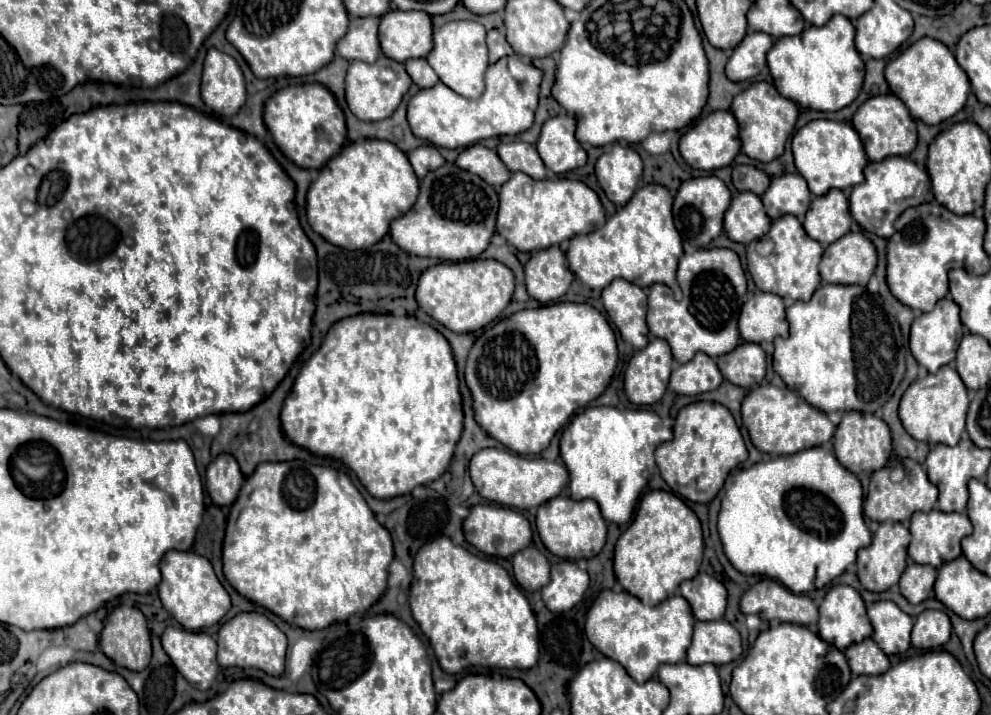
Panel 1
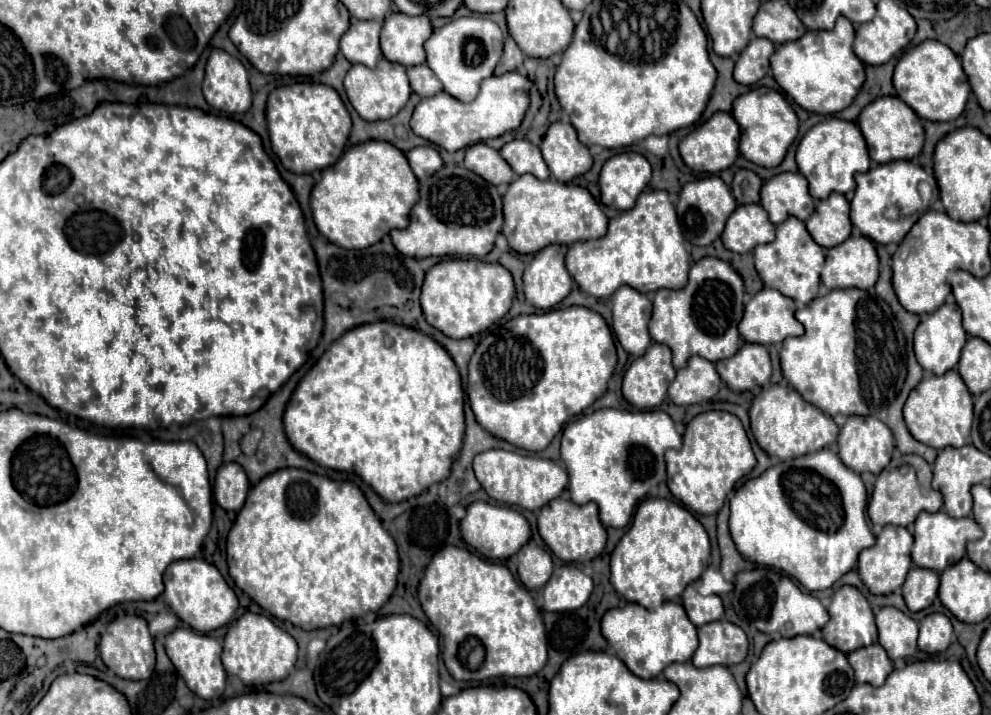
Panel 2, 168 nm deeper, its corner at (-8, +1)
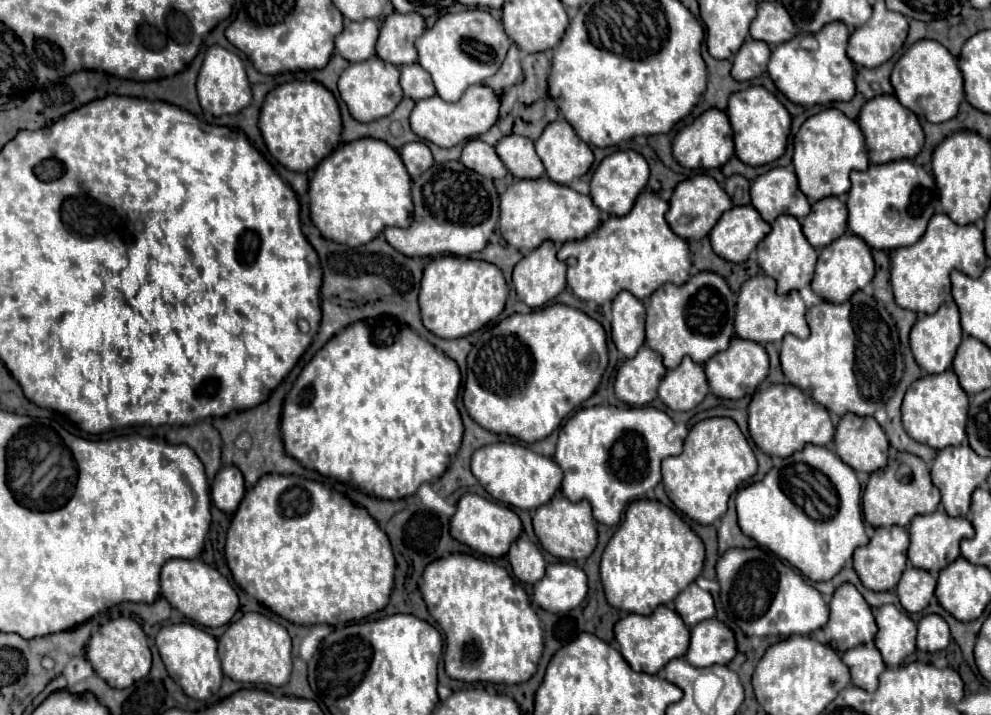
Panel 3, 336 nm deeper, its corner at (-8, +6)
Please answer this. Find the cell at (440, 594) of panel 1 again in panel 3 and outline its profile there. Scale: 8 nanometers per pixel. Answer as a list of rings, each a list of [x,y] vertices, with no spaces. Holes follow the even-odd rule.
[[[450,553],[432,561],[432,565],[424,569],[420,593],[426,601],[430,615],[438,621],[446,635],[444,663],[446,673],[452,679],[512,685],[528,681],[536,673],[544,651],[544,633],[540,627],[540,619],[532,609],[526,591],[518,583],[514,583],[514,579],[504,567],[468,553]]]

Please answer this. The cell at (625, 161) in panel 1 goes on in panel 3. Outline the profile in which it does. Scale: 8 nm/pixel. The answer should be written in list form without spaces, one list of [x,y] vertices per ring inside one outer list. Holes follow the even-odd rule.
[[[630,149],[630,151],[618,151],[614,155],[608,155],[602,159],[598,169],[594,171],[594,177],[590,181],[590,197],[596,207],[610,215],[624,215],[628,209],[632,209],[638,193],[646,187],[648,183],[648,163],[646,159]]]

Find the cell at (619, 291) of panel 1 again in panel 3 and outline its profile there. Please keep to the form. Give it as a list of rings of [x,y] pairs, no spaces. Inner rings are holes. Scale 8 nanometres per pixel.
[[[620,291],[612,303],[612,341],[624,357],[634,357],[644,345],[646,309],[640,299]]]

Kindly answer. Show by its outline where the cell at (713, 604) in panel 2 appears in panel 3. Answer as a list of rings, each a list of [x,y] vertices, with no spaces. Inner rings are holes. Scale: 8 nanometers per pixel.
[[[696,583],[688,585],[674,601],[674,609],[684,619],[688,627],[698,625],[700,621],[712,619],[716,615],[714,599],[708,591],[702,591]]]

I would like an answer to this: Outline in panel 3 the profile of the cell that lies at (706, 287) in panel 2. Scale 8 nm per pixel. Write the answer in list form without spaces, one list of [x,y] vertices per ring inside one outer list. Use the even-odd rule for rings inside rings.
[[[700,271],[692,275],[684,285],[666,283],[650,297],[646,313],[646,343],[664,357],[664,365],[674,369],[684,355],[690,355],[696,363],[706,363],[708,357],[724,351],[734,337],[736,297],[726,283],[714,271]]]

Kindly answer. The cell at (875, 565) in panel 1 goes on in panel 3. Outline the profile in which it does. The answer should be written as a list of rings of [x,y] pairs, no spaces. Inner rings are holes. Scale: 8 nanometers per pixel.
[[[878,527],[874,537],[870,539],[868,545],[858,547],[854,553],[854,569],[860,577],[860,581],[864,581],[864,585],[872,591],[890,591],[898,585],[902,571],[906,567],[906,551],[910,545],[910,537],[908,531],[904,527]]]

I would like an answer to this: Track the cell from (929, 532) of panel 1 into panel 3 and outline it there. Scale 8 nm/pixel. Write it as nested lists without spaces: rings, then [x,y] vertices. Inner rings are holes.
[[[934,511],[928,515],[916,515],[908,527],[910,533],[910,547],[908,547],[908,559],[918,569],[928,569],[930,573],[942,571],[948,563],[960,557],[960,541],[970,539],[974,529],[972,523],[966,517],[950,517],[944,511]]]

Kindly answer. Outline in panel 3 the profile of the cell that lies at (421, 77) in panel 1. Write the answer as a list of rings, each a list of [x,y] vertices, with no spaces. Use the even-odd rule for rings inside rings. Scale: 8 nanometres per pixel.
[[[418,63],[402,65],[402,67],[400,67],[400,73],[402,73],[400,85],[402,85],[402,89],[404,89],[404,95],[412,97],[414,101],[436,95],[436,87],[434,87],[434,83],[432,83],[430,73],[428,73],[424,67],[420,67]]]

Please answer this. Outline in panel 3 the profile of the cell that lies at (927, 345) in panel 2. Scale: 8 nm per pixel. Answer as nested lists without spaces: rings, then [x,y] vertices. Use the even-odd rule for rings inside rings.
[[[948,297],[940,309],[932,315],[922,315],[910,331],[910,349],[916,359],[916,363],[926,371],[926,373],[942,373],[952,365],[952,359],[956,355],[956,349],[962,341],[962,327],[960,327],[960,315],[958,307],[952,297]]]

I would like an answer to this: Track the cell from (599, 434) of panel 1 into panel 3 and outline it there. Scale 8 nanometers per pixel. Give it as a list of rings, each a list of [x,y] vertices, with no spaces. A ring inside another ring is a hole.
[[[596,405],[590,409],[576,411],[562,427],[554,461],[564,471],[562,493],[570,501],[588,499],[594,511],[594,519],[604,525],[618,525],[626,505],[634,499],[646,497],[650,489],[654,489],[662,481],[660,463],[668,455],[682,453],[682,439],[670,439],[674,429],[674,421],[660,409],[654,407],[612,407],[612,405]]]

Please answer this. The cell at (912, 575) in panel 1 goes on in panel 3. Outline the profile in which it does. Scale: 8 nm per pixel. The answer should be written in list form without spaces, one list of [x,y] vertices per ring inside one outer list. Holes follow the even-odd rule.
[[[908,567],[902,573],[902,579],[896,587],[900,605],[908,613],[922,611],[928,605],[928,601],[932,599],[934,589],[936,589],[936,579],[928,571],[918,569],[918,567]]]

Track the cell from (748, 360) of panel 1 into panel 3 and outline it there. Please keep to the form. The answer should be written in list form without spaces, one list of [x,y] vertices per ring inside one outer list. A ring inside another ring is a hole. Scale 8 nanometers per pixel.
[[[740,337],[732,339],[732,345],[726,351],[716,353],[704,365],[708,373],[708,383],[712,391],[722,399],[742,399],[750,389],[756,389],[768,375],[768,353],[760,343],[746,341]]]

